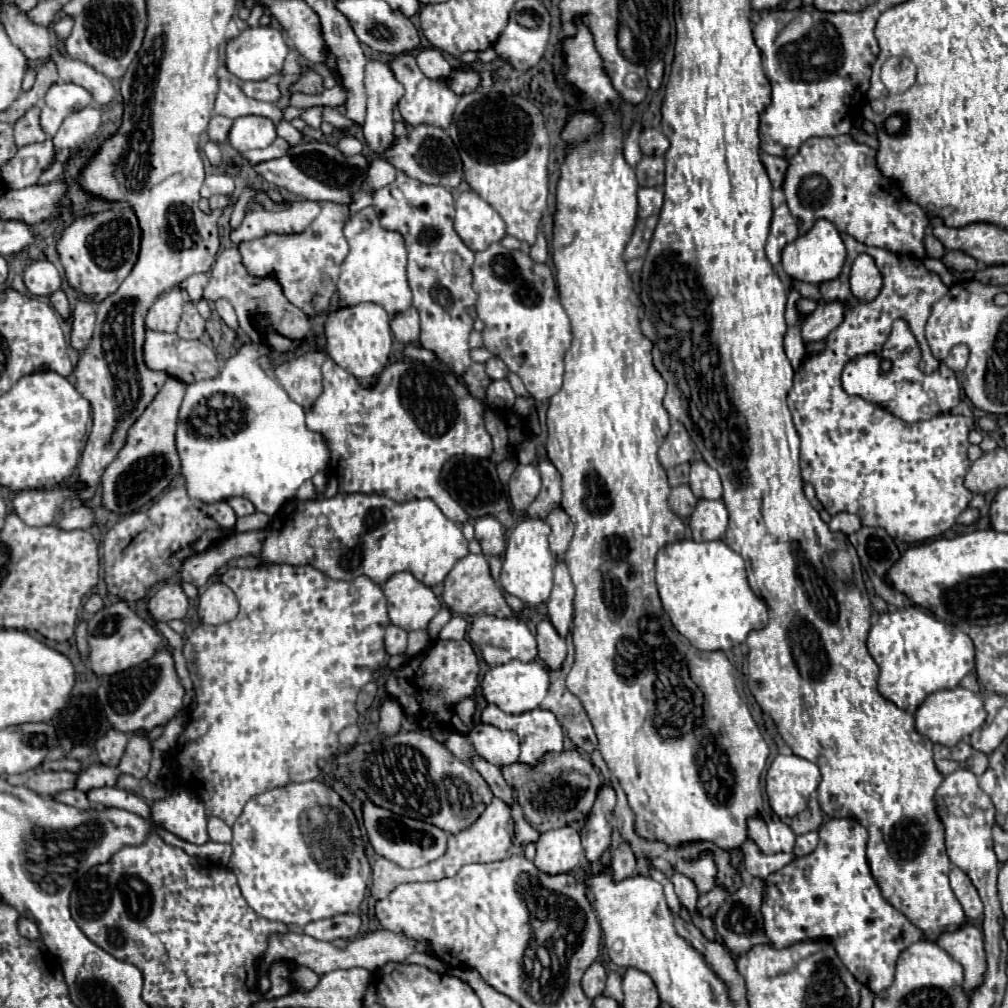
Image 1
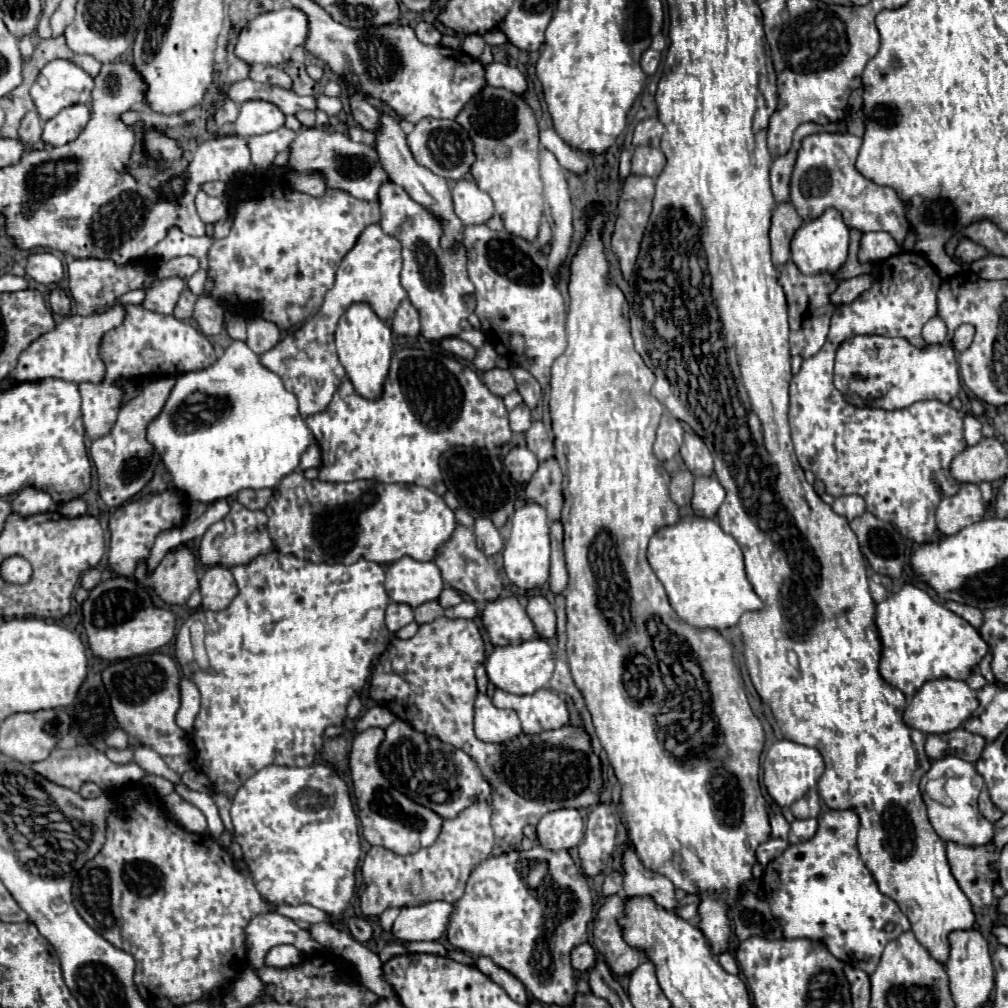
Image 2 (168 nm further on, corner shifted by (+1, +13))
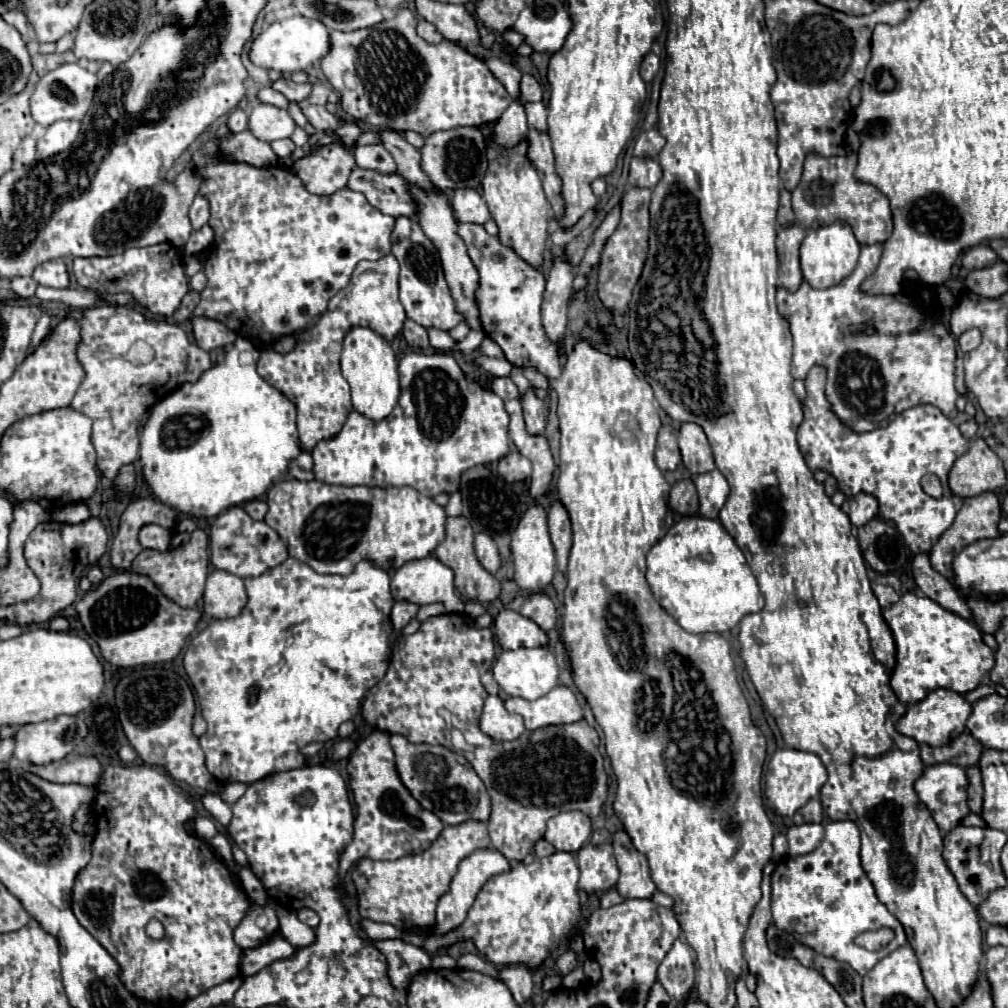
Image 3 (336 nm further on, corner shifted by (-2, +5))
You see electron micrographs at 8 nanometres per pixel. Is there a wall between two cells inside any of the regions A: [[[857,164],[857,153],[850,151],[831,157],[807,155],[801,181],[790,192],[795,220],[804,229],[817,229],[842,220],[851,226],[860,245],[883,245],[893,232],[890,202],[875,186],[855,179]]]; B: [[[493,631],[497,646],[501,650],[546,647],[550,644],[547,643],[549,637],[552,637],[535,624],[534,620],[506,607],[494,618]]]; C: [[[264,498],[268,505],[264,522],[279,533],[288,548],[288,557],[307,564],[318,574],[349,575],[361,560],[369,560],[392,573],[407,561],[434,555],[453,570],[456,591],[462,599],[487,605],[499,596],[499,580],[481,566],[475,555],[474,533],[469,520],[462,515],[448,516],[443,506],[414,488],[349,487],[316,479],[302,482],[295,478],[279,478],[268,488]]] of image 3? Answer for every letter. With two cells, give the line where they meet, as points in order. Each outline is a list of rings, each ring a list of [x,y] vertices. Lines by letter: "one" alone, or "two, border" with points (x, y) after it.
A: one
B: one
C: two, border (447, 515), (443, 524), (443, 538), (434, 548), (432, 554)

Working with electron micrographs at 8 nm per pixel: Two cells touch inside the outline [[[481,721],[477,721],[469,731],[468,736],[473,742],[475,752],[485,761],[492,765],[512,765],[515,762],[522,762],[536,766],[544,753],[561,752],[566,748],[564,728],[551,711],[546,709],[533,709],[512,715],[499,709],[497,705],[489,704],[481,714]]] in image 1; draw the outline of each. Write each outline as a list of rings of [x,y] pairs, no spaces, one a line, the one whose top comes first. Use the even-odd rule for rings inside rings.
[[[489,704],[485,707],[480,717],[483,723],[488,723],[488,725],[493,725],[493,727],[498,729],[510,730],[517,733],[520,739],[518,762],[536,766],[540,758],[544,756],[544,753],[561,752],[566,748],[566,745],[563,745],[563,739],[566,743],[564,728],[560,725],[557,717],[546,709],[538,708],[526,711],[526,713],[512,715],[499,709],[497,705]]]
[[[477,721],[468,736],[477,755],[492,765],[500,767],[518,762],[520,739],[517,733]]]

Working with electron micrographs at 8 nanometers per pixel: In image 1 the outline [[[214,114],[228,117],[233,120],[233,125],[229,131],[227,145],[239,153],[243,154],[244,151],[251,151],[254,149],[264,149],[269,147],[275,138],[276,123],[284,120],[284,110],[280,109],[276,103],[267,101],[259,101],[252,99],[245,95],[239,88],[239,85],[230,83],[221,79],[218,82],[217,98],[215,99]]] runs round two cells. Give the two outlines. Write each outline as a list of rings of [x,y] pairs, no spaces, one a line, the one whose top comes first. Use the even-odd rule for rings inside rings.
[[[225,79],[218,82],[214,114],[228,117],[231,120],[247,115],[267,117],[273,123],[284,120],[284,110],[280,109],[276,103],[252,99],[241,91],[239,85],[225,81]]]
[[[247,115],[233,120],[227,145],[243,154],[244,151],[269,147],[276,137],[276,123],[267,117]]]

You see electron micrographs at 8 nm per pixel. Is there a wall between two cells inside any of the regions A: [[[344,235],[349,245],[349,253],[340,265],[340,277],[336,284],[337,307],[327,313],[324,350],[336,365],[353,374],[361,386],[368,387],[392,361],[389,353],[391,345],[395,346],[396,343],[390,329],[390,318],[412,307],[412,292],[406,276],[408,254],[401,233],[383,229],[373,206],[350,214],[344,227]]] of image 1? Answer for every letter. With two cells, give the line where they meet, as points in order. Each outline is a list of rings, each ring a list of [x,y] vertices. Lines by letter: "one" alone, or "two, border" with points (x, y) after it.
A: two, border (337, 307), (370, 301), (378, 304), (390, 317)

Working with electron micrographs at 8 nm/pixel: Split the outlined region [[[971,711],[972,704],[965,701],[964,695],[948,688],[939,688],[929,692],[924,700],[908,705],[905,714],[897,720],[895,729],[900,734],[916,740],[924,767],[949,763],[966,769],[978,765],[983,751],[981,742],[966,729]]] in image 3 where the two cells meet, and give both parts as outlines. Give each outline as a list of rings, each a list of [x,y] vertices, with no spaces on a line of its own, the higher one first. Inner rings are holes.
[[[939,688],[929,692],[924,700],[907,706],[907,711],[895,724],[895,729],[900,734],[916,740],[918,745],[943,746],[956,736],[966,731],[966,722],[971,715],[972,704],[965,701],[962,694],[957,694],[948,688]]]
[[[967,730],[943,746],[919,745],[920,758],[924,767],[949,763],[966,769],[978,765],[982,751],[981,742]]]

